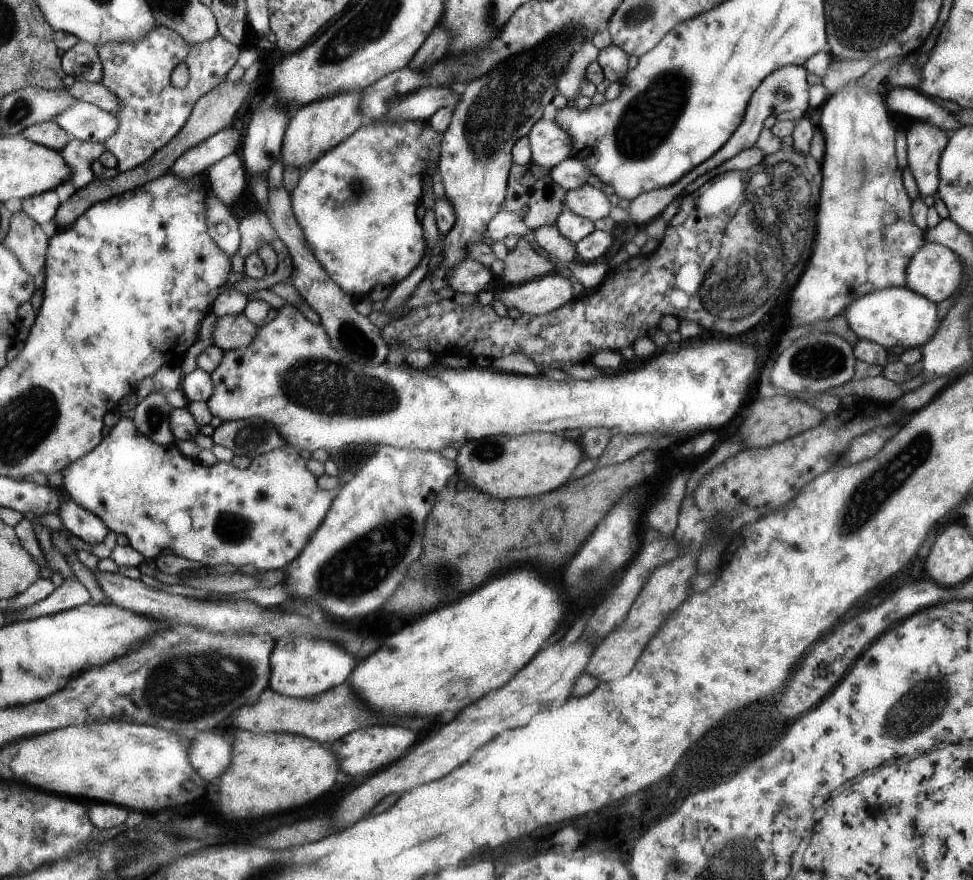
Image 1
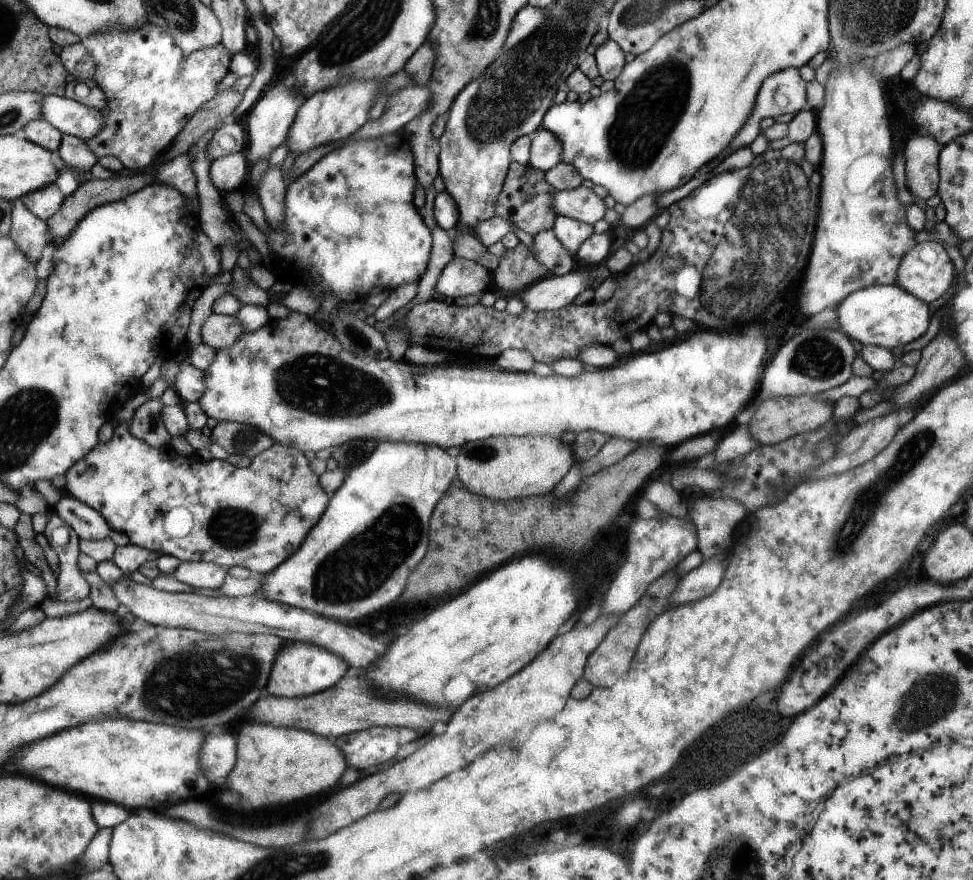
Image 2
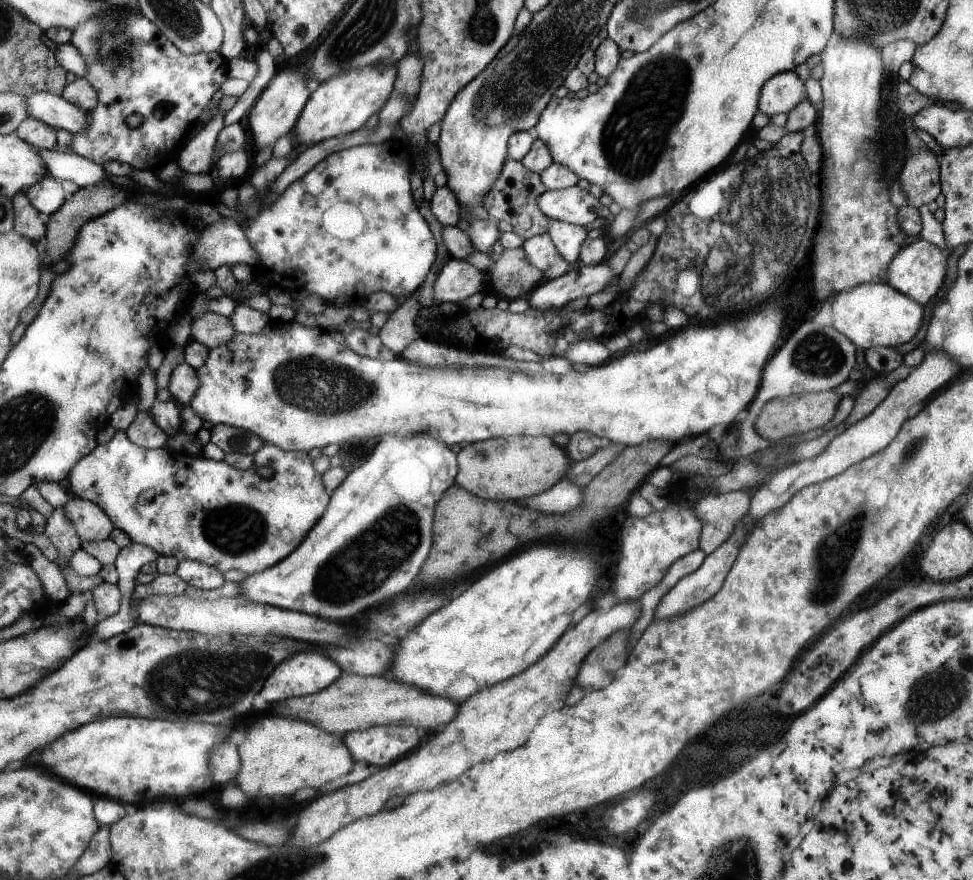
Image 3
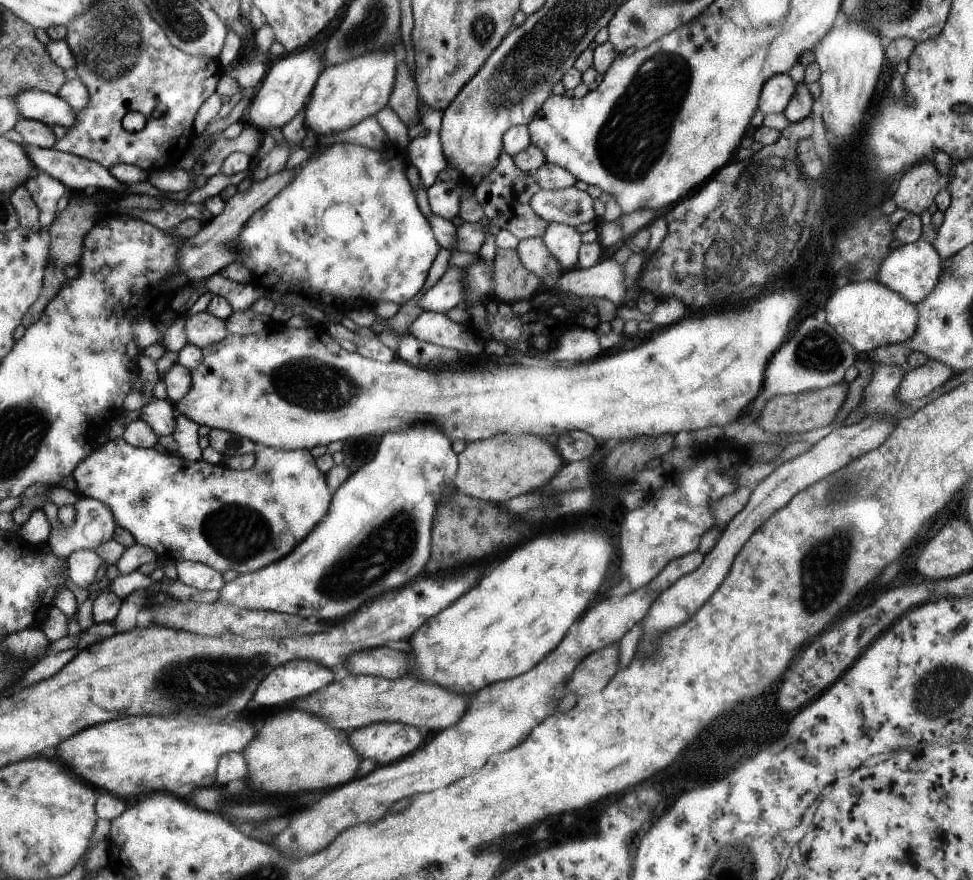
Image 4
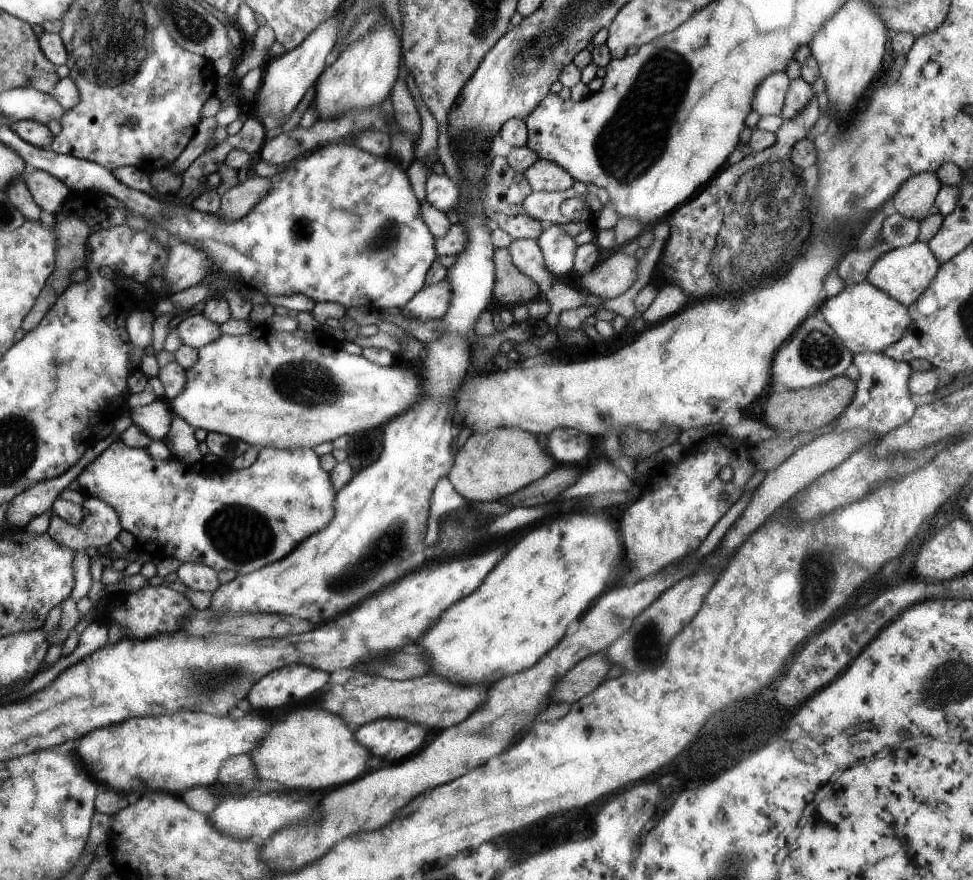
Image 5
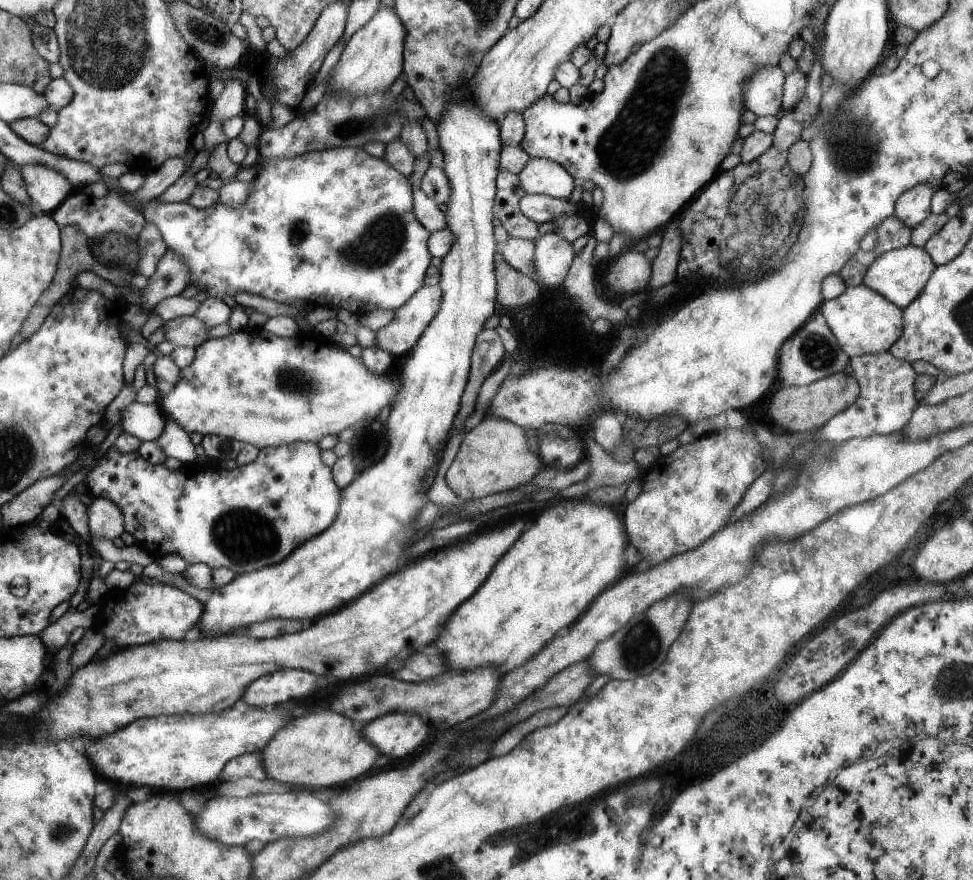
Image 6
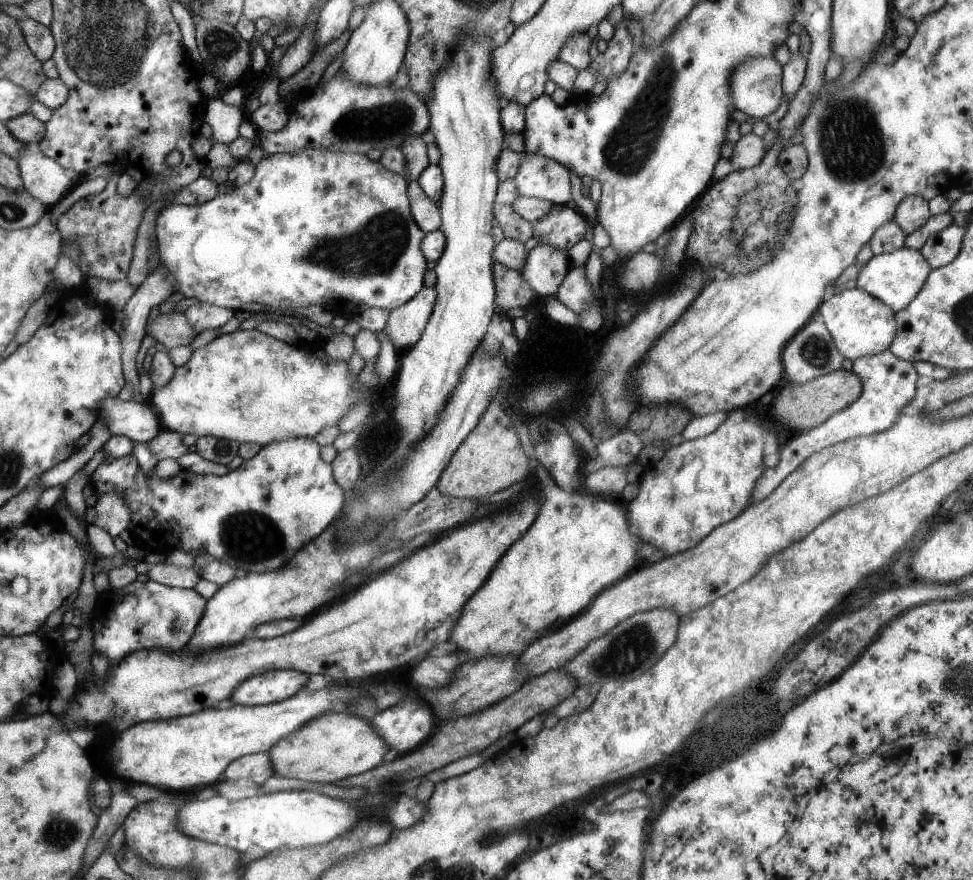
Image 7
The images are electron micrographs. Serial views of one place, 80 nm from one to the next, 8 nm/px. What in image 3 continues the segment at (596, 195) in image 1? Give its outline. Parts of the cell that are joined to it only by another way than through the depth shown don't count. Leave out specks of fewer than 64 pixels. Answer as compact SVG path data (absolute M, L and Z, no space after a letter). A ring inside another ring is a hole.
M575 184L564 189L543 191L538 196L537 206L551 220L585 226L598 217L599 201Z

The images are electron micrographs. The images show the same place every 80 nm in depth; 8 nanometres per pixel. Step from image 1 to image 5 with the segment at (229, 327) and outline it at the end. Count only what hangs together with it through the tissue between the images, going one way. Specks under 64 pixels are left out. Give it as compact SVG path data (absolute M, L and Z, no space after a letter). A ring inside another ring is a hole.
M203 312L183 319L176 330L183 344L198 349L223 336L222 326L207 318Z

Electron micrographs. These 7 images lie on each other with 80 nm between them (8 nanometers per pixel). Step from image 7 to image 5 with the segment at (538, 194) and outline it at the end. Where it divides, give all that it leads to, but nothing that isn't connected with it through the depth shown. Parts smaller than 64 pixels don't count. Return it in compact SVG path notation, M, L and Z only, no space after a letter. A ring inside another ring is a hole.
M543 159L537 160L523 174L532 191L562 191L574 182L564 168Z

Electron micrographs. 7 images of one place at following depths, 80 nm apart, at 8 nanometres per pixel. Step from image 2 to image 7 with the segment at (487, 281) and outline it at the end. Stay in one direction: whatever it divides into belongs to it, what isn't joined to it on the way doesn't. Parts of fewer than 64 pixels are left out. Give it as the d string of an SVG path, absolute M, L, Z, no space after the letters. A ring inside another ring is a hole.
M423 286L423 290L419 290L410 301L388 312L387 324L382 331L395 350L411 349L421 337L433 311L435 298L434 288Z

